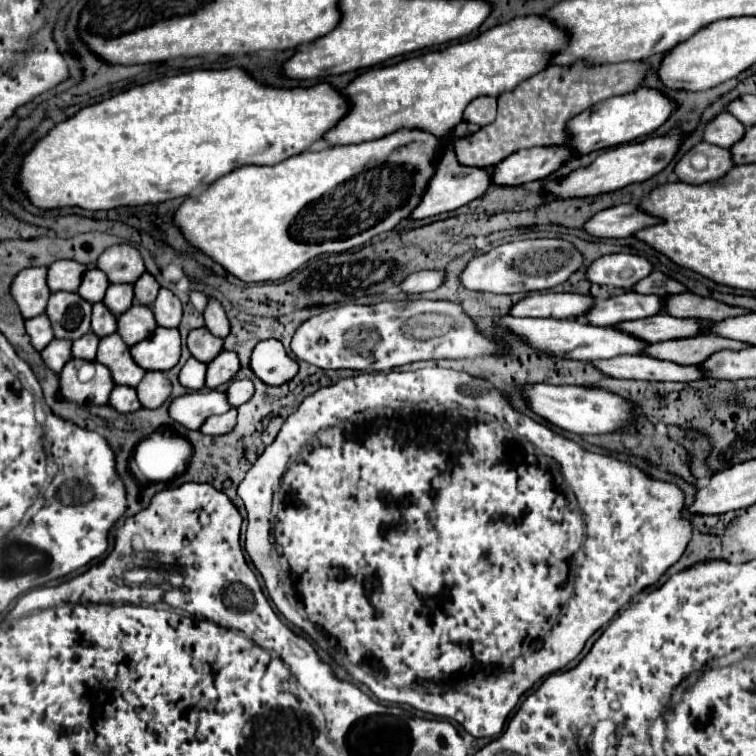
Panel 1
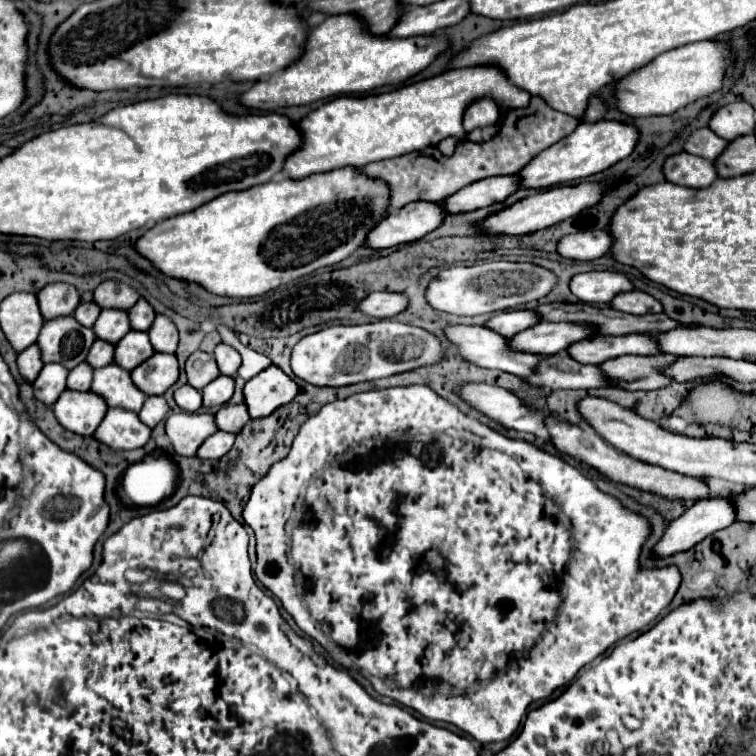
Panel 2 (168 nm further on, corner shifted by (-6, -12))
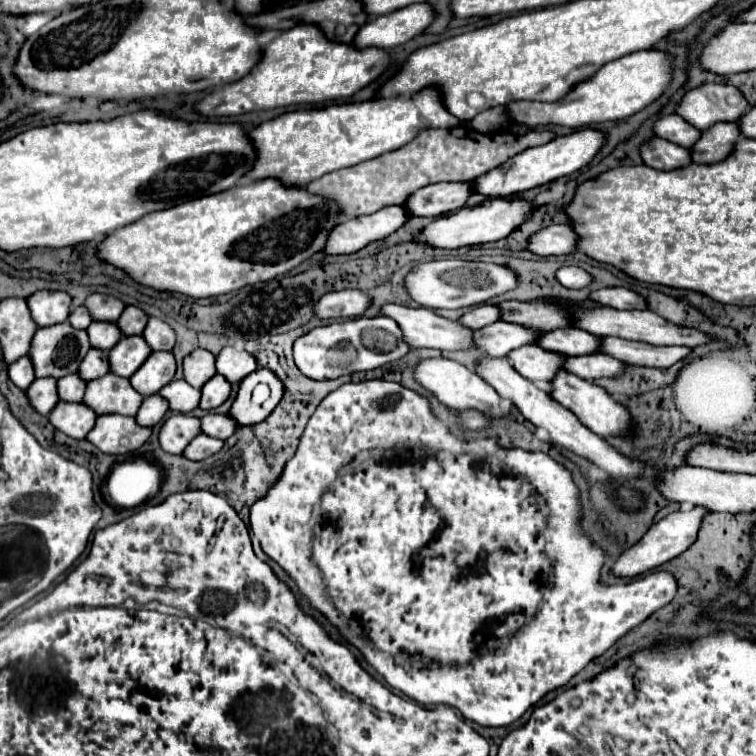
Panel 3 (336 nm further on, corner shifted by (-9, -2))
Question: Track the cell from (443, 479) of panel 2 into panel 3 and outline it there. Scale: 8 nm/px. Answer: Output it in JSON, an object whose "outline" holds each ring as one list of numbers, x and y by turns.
{"outline":[[365,380,359,382,359,384,343,384,343,386,339,386,337,390,333,390,331,394,327,394,327,396,323,398,323,402,317,406,315,414,309,418,307,428,305,428,305,432,303,432,303,436,301,436,299,448,297,448,295,456,293,456,293,458,287,462,287,466,283,468,283,474,279,476,279,482,275,482,275,486,271,486,271,490,265,494,265,498,261,498,259,502,255,502,255,504,251,506,251,528,253,528,255,536,259,538,259,544,261,544,263,552,265,552,273,562,277,562,277,564,293,578,293,582,297,584,299,592,307,598,309,606,313,606,315,610,319,610,333,626,337,626,339,632,341,632,341,636,343,636,349,644,353,644,363,656,365,656,365,646,373,646,373,648,377,648,379,652,387,654,387,658,381,658,381,660,387,660,385,668,375,668,375,672,379,672,379,674,383,676,383,680,385,680,389,686,401,690,401,692,407,694,411,700,415,700,415,702,419,702,419,704,423,704,423,706,437,706,437,704,453,706,453,708,457,708,467,720,473,720,473,722,477,722,479,726,493,726,493,728,497,728,497,726,509,726,509,724,513,724,515,720,519,720,527,708,531,708,533,704,537,704,549,690,555,690,555,688,559,688,559,686,565,686,579,670,583,670,593,658,597,658,597,656,601,656,605,650,609,650,623,634,627,634,631,628,639,626,645,618,649,618,649,616,651,616,653,612,657,612,659,608,667,606,667,604,673,600,675,592,677,592,677,578,675,578,671,572,657,570,657,572,649,572,647,576,637,578,637,580,633,580,633,582,629,582,629,584,603,584,603,582,601,582,601,568,603,568,603,564,605,564,605,560,607,560,609,554,607,554,607,550,603,550,601,546,597,546,597,544,591,540,591,536,583,530,583,526,581,526,581,520,583,520,583,504,581,504,579,488,577,488,577,484,575,484,575,480,573,480,573,474,571,474,565,466,561,466,559,462,551,460,549,454,545,454,545,452,529,452,529,450,523,450,523,448,502,448,498,446,492,438,469,442,456,436,451,436,450,430,448,430,449,434,447,438,444,439,425,438,423,444,409,440,409,428,429,428,429,426,439,426,439,436,442,436,441,426,445,426,445,424,432,415,429,400,427,400,425,396,413,392,413,390,403,388,403,386,397,384,397,382]]}

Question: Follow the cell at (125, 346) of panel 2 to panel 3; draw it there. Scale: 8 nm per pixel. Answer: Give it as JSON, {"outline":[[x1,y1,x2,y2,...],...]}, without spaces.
{"outline":[[123,336,111,350,109,350,109,364,111,372,129,378,151,354,151,348,147,342,143,342,143,336]]}

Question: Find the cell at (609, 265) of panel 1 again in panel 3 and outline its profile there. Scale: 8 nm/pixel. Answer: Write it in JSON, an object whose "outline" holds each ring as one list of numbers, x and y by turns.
{"outline":[[563,266,557,270,555,276,567,288,585,288,593,282,593,276,579,266]]}

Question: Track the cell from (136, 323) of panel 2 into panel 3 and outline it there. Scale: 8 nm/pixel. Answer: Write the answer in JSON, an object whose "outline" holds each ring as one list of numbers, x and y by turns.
{"outline":[[127,306,123,310,123,314,119,316,117,324,119,324,119,328,121,328,121,332,125,336,133,336,133,334,141,334,143,332,147,320,149,320,149,316,147,316,145,310,141,310,137,306]]}

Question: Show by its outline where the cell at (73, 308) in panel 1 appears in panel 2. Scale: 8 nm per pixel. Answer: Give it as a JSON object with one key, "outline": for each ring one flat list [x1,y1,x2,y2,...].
{"outline":[[64,316,60,320,48,320,38,336,38,348,42,354,42,362,58,362,66,370,76,368,86,360,86,354,96,336,92,336,90,328,80,328,72,316]]}

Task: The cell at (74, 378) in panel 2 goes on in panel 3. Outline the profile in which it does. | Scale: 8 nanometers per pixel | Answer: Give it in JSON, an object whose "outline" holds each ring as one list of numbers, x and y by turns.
{"outline":[[69,374,67,378,61,378,57,382,57,388,59,388,59,398,61,400,67,400,67,402,81,402,83,400,83,390,85,390,85,384,83,378,79,378,79,374]]}

